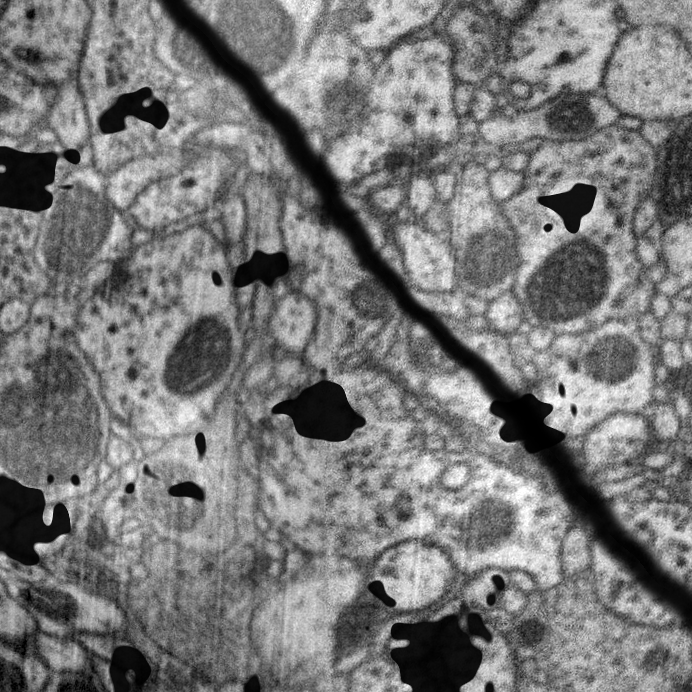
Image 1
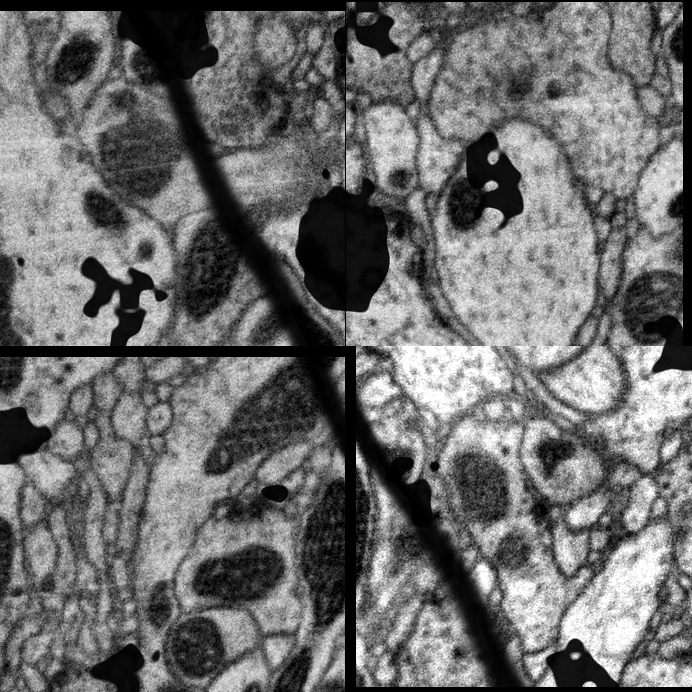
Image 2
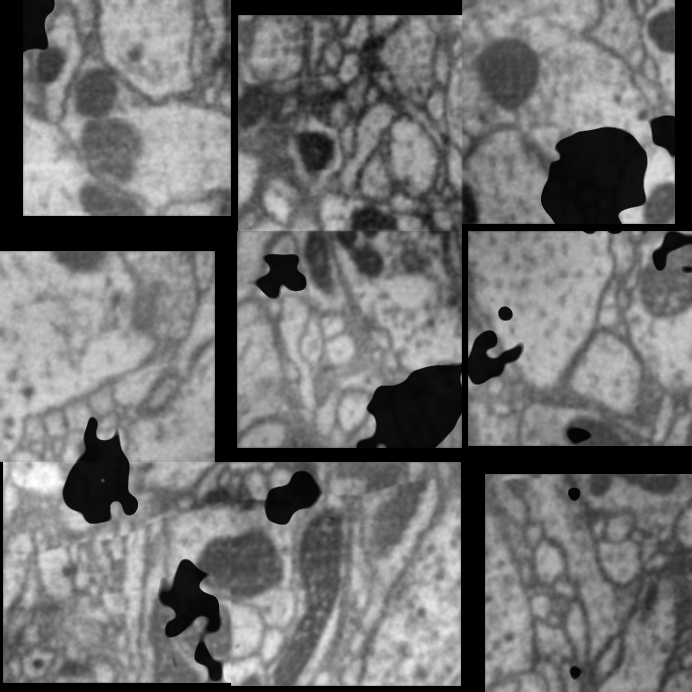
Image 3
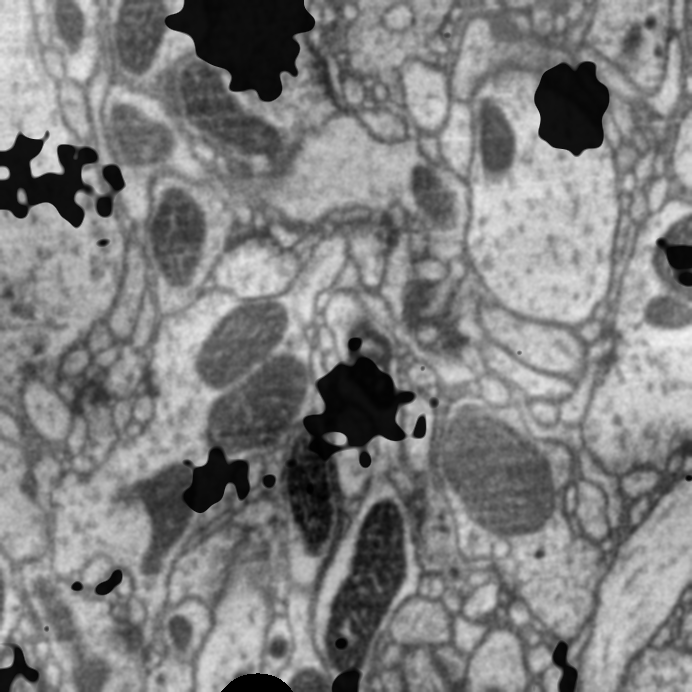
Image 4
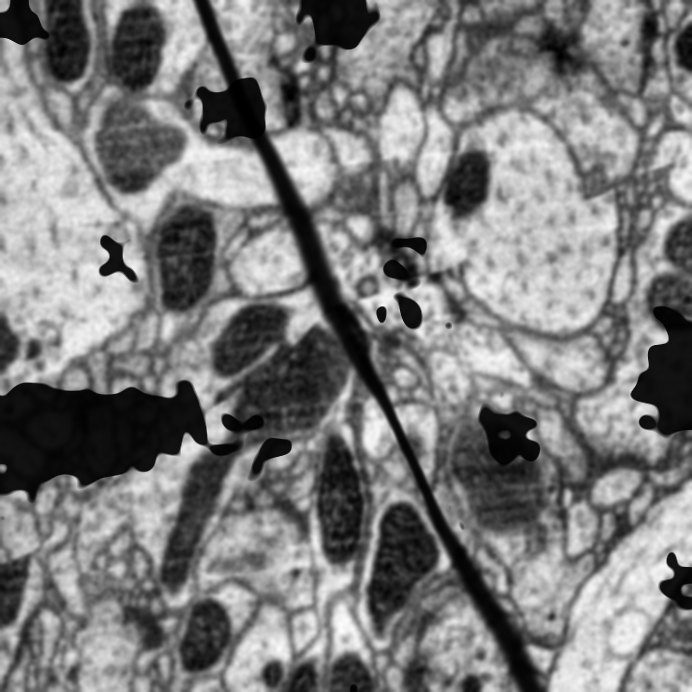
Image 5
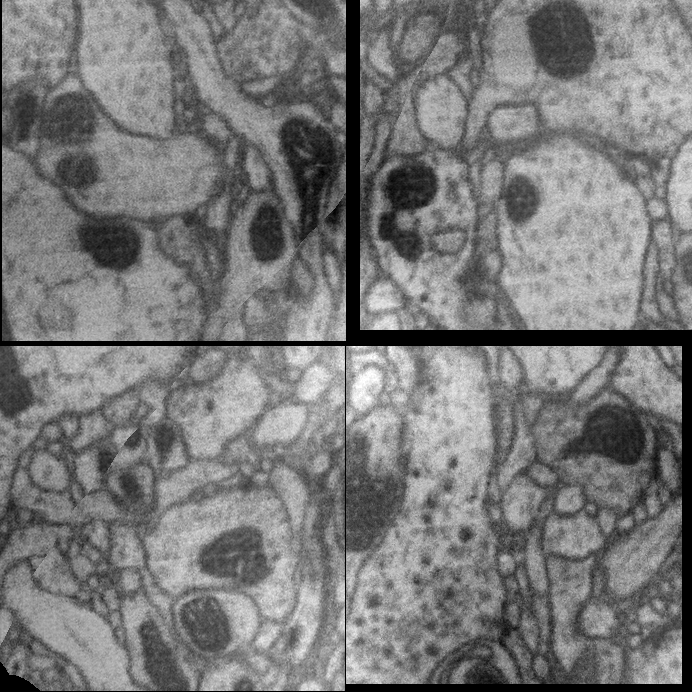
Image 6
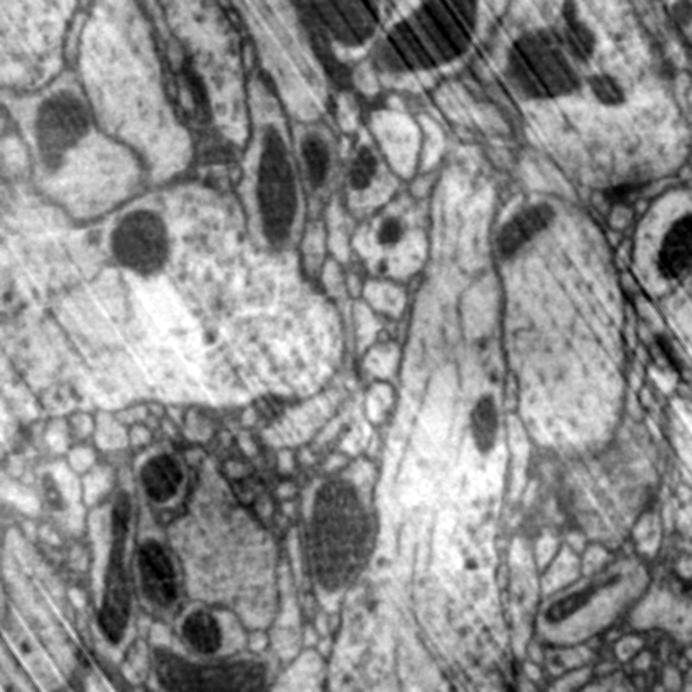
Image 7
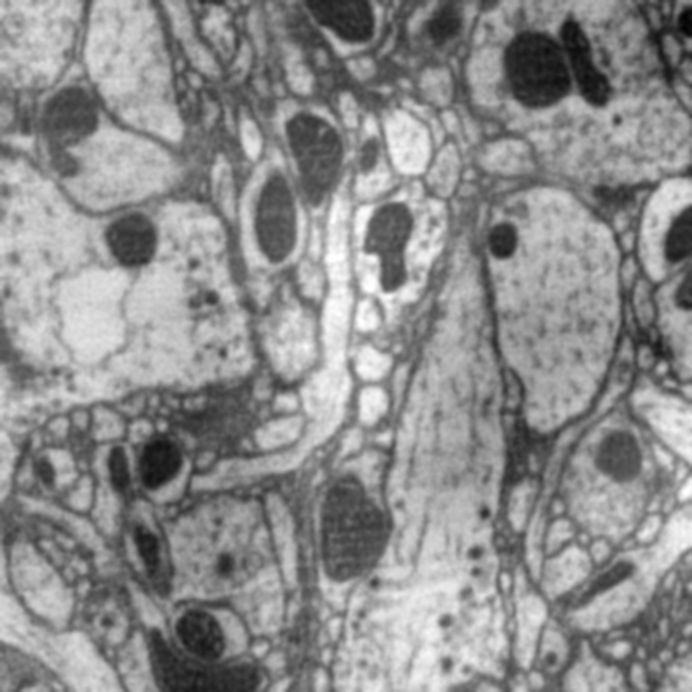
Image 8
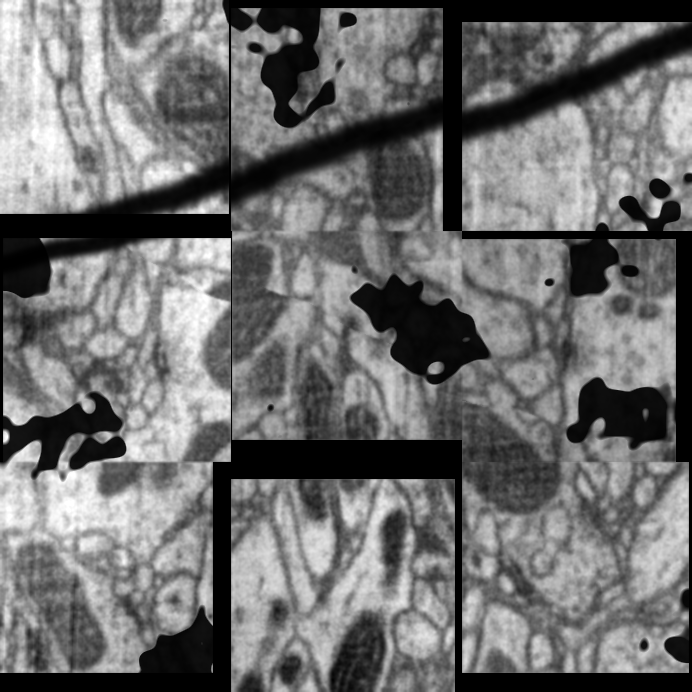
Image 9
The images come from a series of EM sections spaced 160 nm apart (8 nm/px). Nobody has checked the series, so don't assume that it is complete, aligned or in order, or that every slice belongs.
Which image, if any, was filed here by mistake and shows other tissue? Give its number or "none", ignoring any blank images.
1

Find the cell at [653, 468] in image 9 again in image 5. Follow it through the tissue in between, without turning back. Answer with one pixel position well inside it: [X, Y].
[622, 484]

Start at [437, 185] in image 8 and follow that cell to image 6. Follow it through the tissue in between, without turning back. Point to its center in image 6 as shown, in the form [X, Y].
[590, 35]

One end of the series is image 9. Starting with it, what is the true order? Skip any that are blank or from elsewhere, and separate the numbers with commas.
9, 4, 5, 2, 3, 6, 8, 7

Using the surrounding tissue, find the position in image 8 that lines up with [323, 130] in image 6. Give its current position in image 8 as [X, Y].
[332, 119]

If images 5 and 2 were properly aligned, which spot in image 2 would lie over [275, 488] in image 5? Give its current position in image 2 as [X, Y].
[263, 504]

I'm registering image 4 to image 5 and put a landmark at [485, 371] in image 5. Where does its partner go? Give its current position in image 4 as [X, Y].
[485, 372]

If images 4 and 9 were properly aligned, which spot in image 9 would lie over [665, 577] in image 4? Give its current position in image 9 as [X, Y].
[673, 557]

